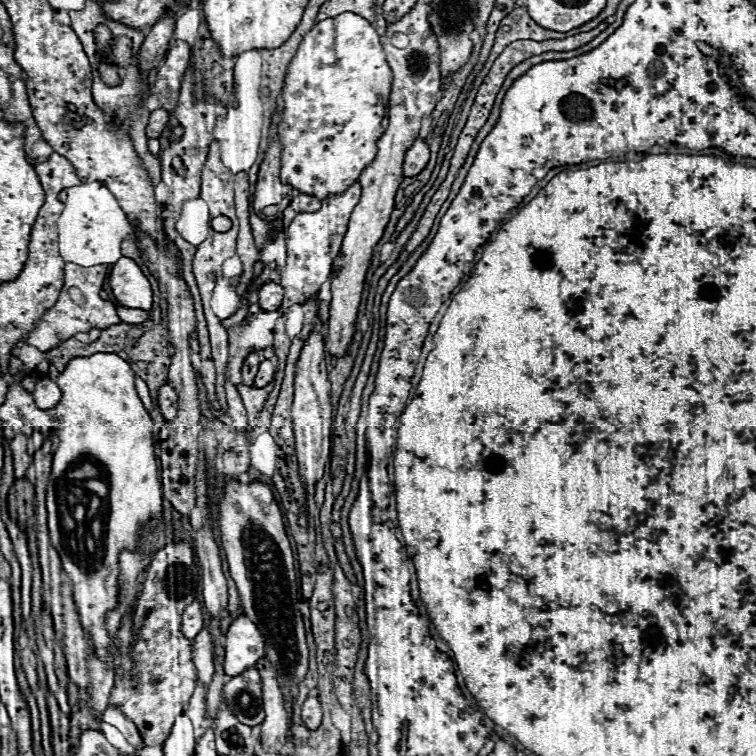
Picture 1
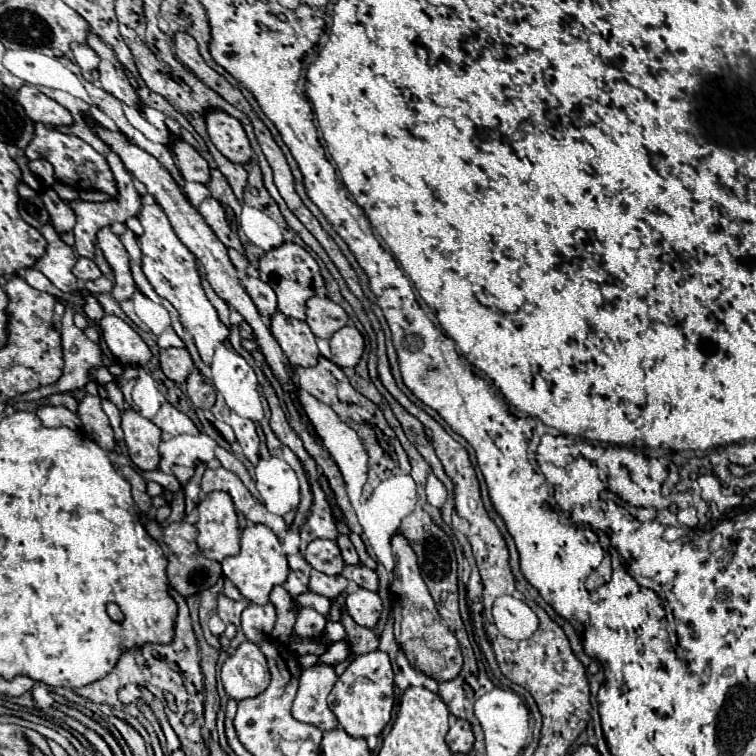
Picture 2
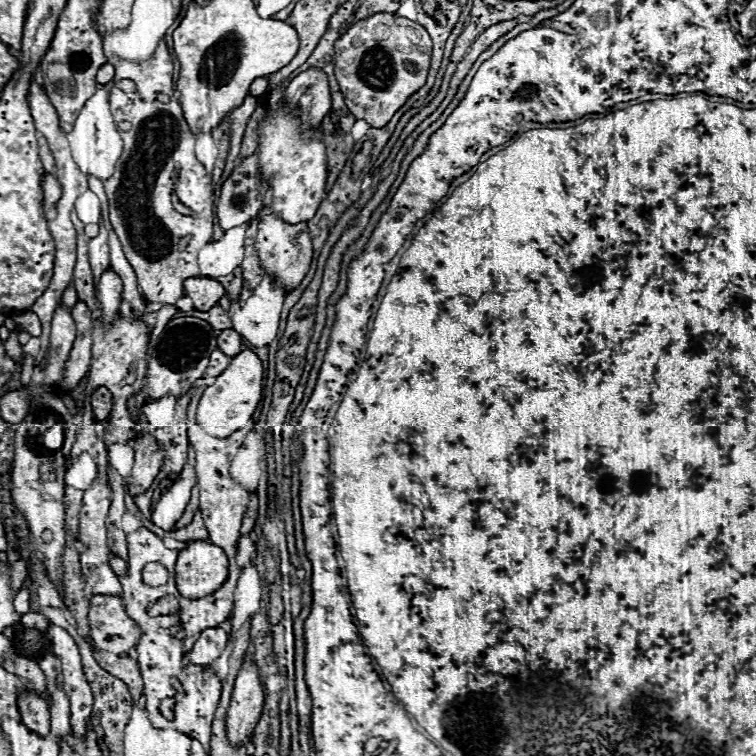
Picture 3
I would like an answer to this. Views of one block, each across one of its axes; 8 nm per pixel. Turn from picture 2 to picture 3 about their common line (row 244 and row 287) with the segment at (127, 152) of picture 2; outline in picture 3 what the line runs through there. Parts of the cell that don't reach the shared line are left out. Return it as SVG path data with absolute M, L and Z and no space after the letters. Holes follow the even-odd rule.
M188 278L184 282L184 290L186 296L190 296L194 300L194 308L196 310L210 310L212 306L216 306L220 302L220 298L226 294L224 286L220 286L220 282L216 282L214 278Z

